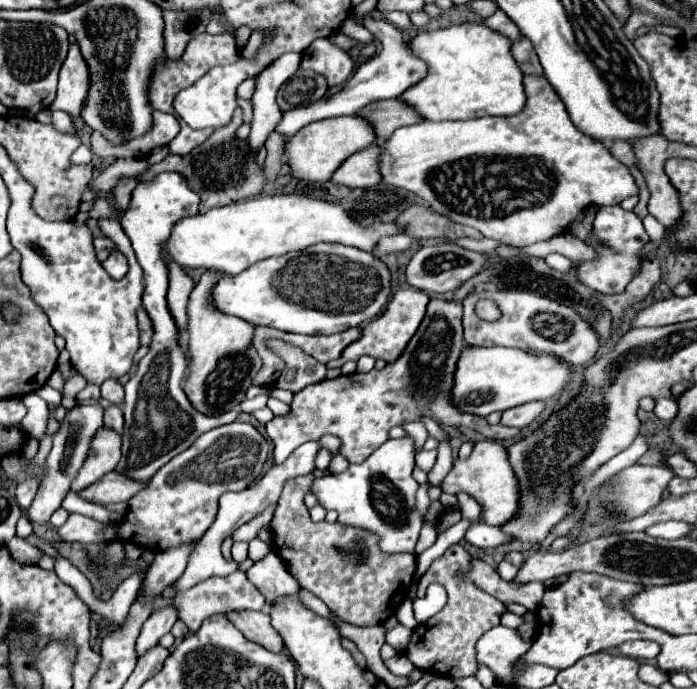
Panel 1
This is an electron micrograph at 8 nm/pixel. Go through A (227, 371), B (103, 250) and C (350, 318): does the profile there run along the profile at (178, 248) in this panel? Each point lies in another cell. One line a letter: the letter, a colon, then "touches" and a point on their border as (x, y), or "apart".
A: touches (216, 269)
B: apart
C: touches (300, 251)

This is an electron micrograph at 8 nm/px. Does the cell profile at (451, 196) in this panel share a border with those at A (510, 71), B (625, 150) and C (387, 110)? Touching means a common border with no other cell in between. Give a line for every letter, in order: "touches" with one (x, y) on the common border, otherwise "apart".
A: touches (487, 115)
B: touches (617, 158)
C: touches (400, 128)

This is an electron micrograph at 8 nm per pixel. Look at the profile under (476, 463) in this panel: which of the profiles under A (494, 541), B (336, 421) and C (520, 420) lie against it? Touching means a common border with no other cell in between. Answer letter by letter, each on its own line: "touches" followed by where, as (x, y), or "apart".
A: touches (491, 524)
B: touches (491, 439)
C: apart

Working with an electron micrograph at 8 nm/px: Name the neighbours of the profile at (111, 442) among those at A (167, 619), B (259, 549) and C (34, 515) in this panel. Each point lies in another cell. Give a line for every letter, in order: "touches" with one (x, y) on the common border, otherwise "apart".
A: apart
B: apart
C: touches (85, 457)

